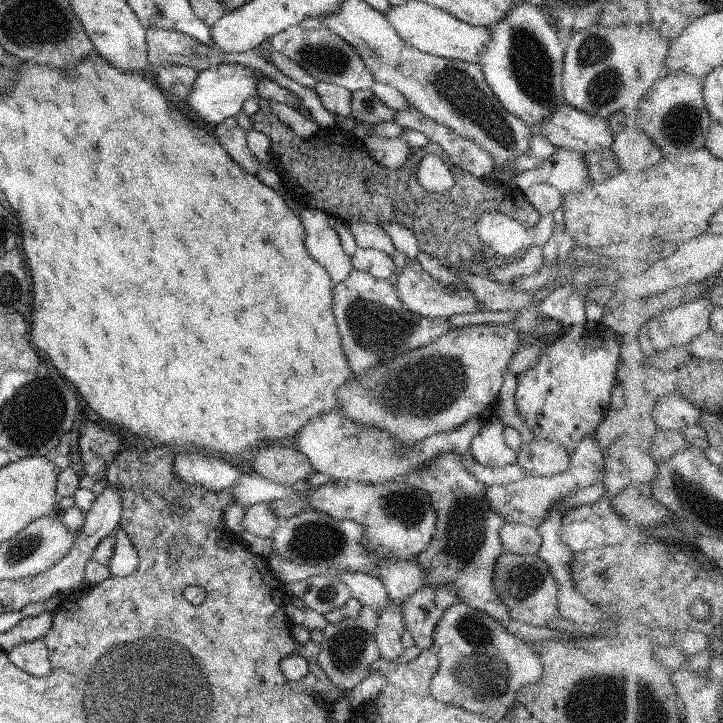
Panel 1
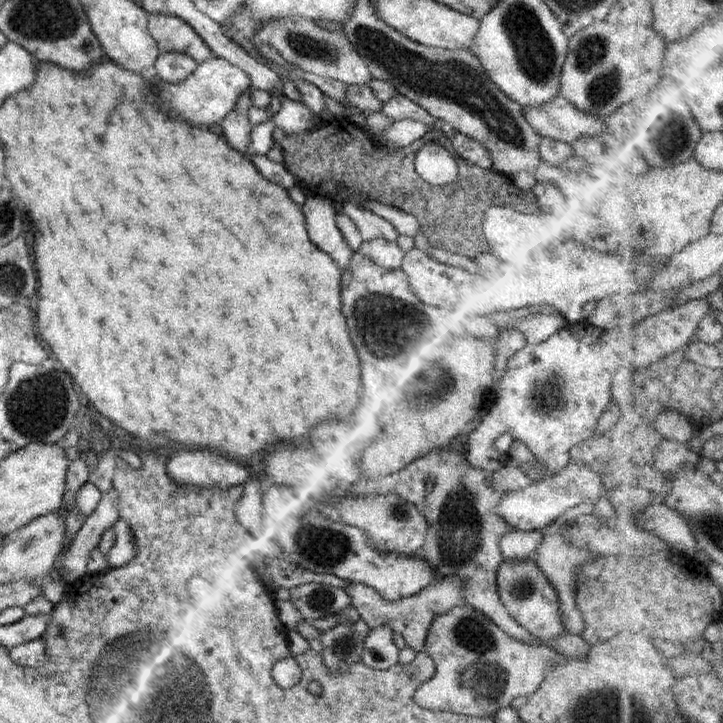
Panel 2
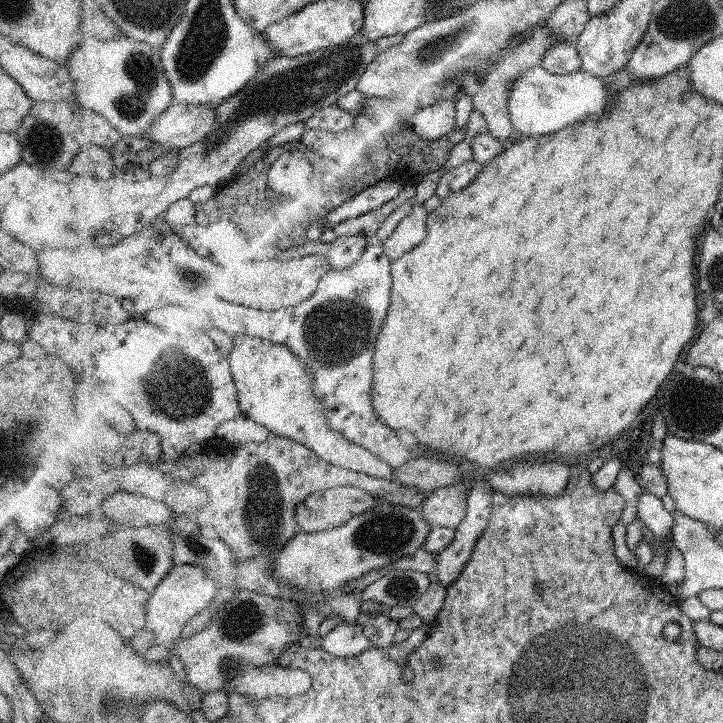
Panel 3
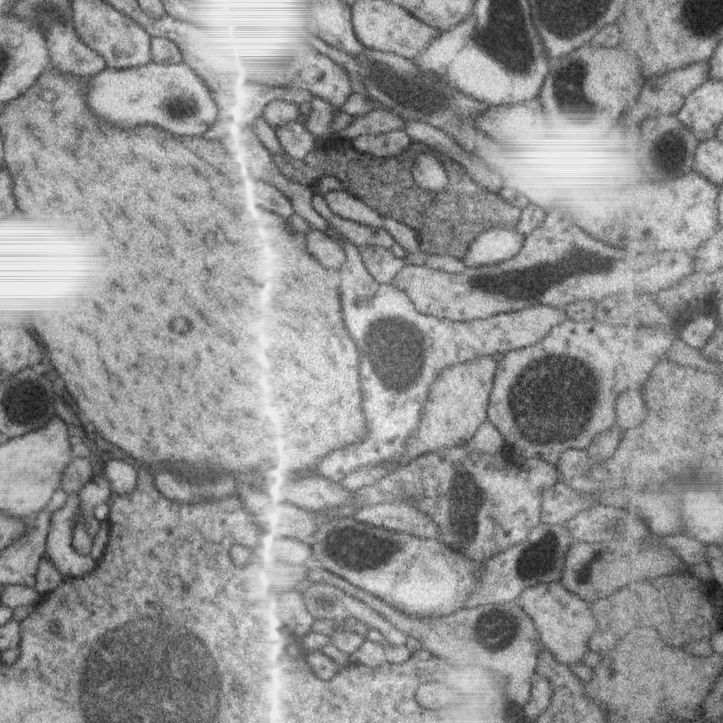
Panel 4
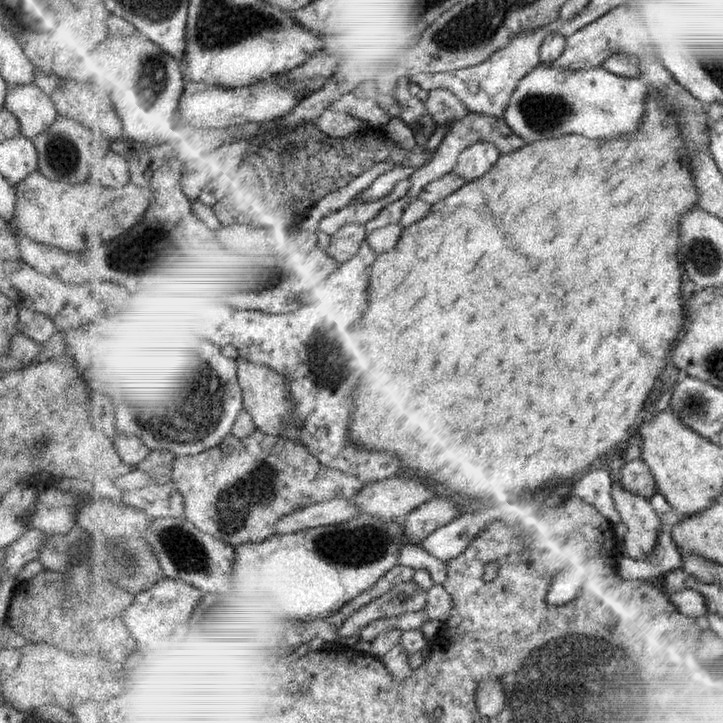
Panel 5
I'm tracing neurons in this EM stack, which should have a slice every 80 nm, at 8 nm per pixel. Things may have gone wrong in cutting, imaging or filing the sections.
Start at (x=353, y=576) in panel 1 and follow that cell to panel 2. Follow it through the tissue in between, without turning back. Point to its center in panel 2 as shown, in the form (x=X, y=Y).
(x=409, y=617)

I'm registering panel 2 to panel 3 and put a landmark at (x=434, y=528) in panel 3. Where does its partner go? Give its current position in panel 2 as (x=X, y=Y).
(x=284, y=537)

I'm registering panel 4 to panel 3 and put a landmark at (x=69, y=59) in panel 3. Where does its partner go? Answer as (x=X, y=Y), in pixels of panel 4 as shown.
(x=649, y=63)

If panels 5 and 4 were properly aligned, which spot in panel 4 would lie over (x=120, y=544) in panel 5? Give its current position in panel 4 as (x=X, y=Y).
(x=608, y=548)

